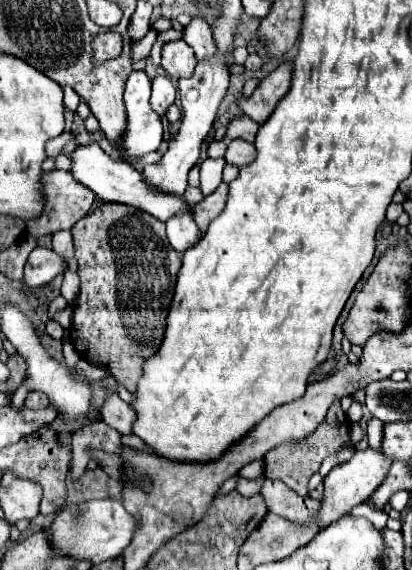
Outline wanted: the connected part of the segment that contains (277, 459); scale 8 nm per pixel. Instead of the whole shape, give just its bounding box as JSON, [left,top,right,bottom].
[264,401,350,495]

